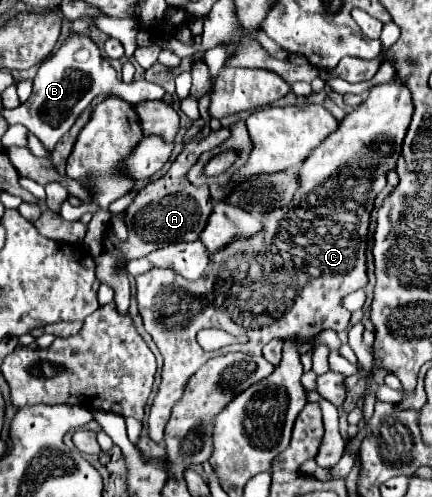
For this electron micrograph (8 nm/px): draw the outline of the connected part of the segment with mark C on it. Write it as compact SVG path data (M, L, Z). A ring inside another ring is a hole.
M399 79L375 85L369 97L353 113L345 115L339 127L303 161L297 171L299 189L293 201L281 209L273 209L271 225L269 217L263 219L263 231L259 235L235 239L223 251L211 253L211 263L203 279L195 283L183 279L177 271L157 267L135 279L135 297L145 331L153 337L163 357L159 393L147 417L151 441L163 441L163 425L169 419L171 407L181 397L187 379L207 359L225 351L261 355L263 345L271 339L303 341L315 339L325 329L333 329L335 333L347 329L351 311L341 301L369 283L365 251L369 245L371 213L377 195L387 185L385 175L397 167L411 113L409 89ZM251 249L273 251L259 259L259 255L251 255ZM241 305L261 305L261 327L249 329L241 325L243 319L237 315L245 311L239 309ZM207 327L223 329L233 337L247 335L249 343L233 343L219 353L207 353L195 341L197 331Z

